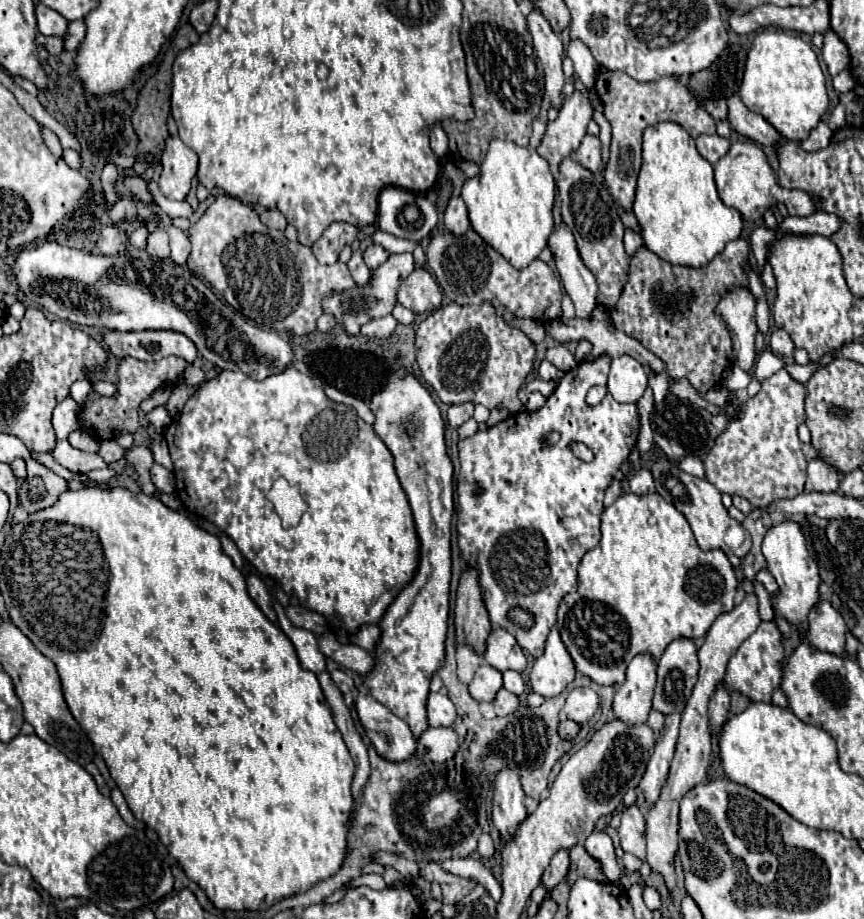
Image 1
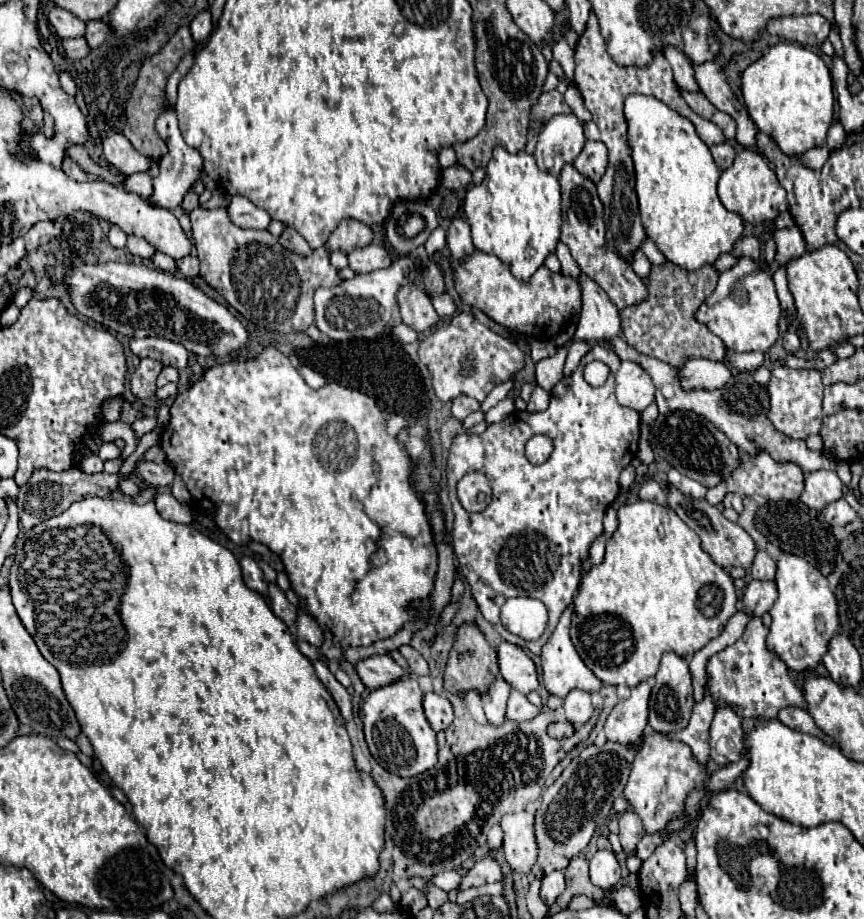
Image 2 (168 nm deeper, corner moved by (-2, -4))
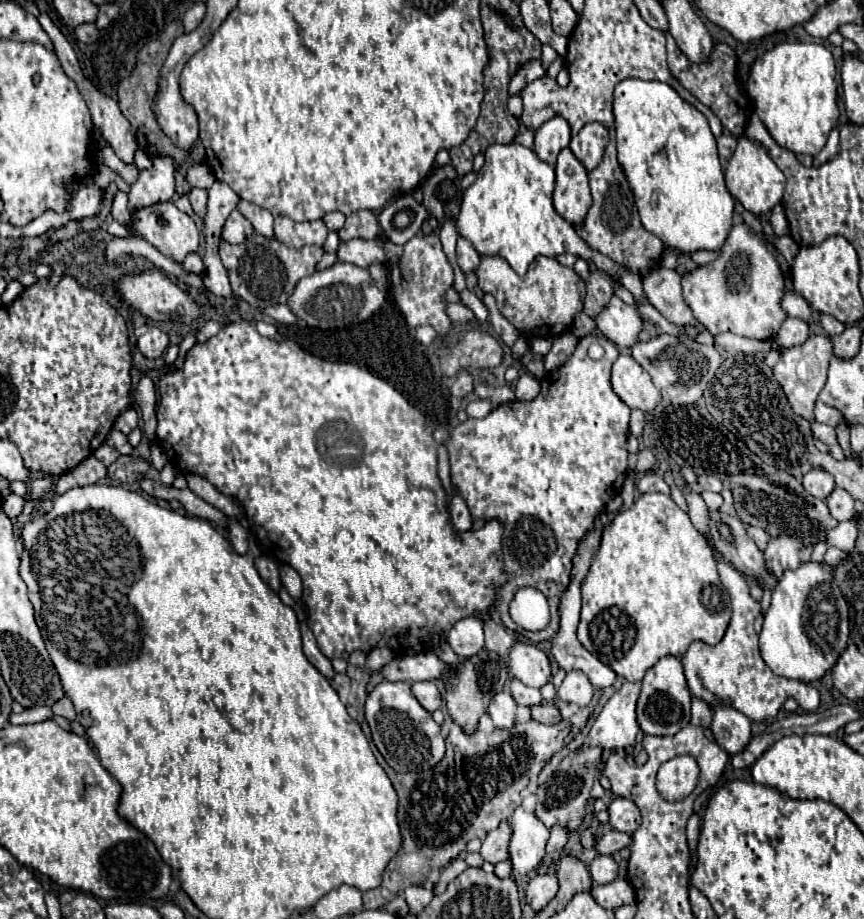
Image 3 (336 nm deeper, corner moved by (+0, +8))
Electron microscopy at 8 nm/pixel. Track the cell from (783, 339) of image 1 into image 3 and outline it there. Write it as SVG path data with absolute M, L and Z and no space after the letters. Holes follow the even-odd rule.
M787 318L781 326L781 330L775 336L775 342L781 348L791 348L791 346L799 346L809 338L811 330L809 330L809 322L799 320L799 318Z

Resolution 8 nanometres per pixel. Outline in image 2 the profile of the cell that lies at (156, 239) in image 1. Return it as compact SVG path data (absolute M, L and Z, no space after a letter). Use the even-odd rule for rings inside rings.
M137 236L127 238L127 250L145 260L151 260L153 254L157 252L157 250L153 250L153 246L149 246L149 242L145 242L145 238L137 238Z

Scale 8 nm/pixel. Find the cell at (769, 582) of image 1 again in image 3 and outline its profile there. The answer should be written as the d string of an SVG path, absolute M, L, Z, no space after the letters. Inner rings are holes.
M747 526L747 534L753 538L753 542L759 546L759 550L765 550L767 540L769 540L769 534L765 530L759 530L755 526Z

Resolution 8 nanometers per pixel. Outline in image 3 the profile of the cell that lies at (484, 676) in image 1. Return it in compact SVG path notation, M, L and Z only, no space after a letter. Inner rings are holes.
M503 690L503 692L495 694L495 698L489 704L489 716L493 720L493 726L495 728L515 726L515 720L517 720L515 710L517 710L517 704L515 704L509 690Z

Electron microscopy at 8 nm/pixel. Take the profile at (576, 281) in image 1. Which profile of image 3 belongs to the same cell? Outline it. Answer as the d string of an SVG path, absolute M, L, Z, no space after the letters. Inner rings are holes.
M613 296L609 306L597 316L597 328L617 346L629 348L637 342L639 332L645 326L645 320L635 306L625 304L621 298Z

